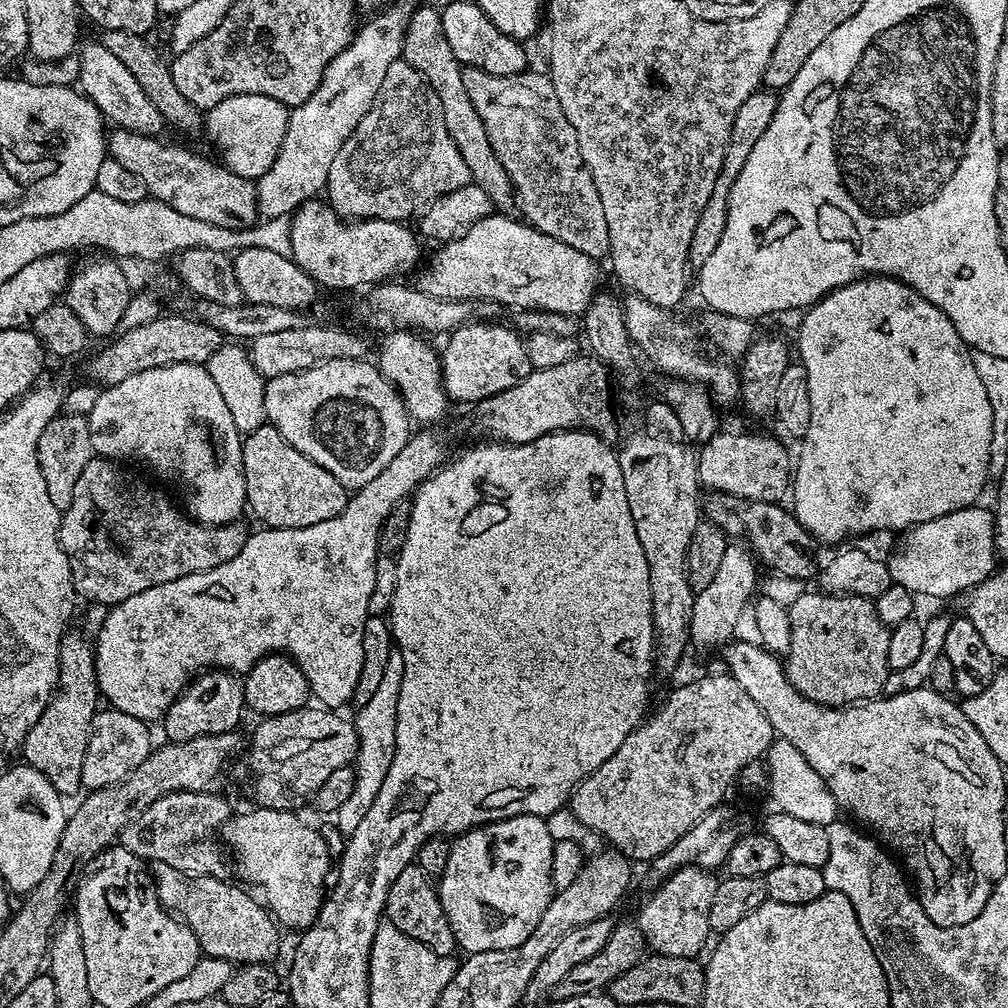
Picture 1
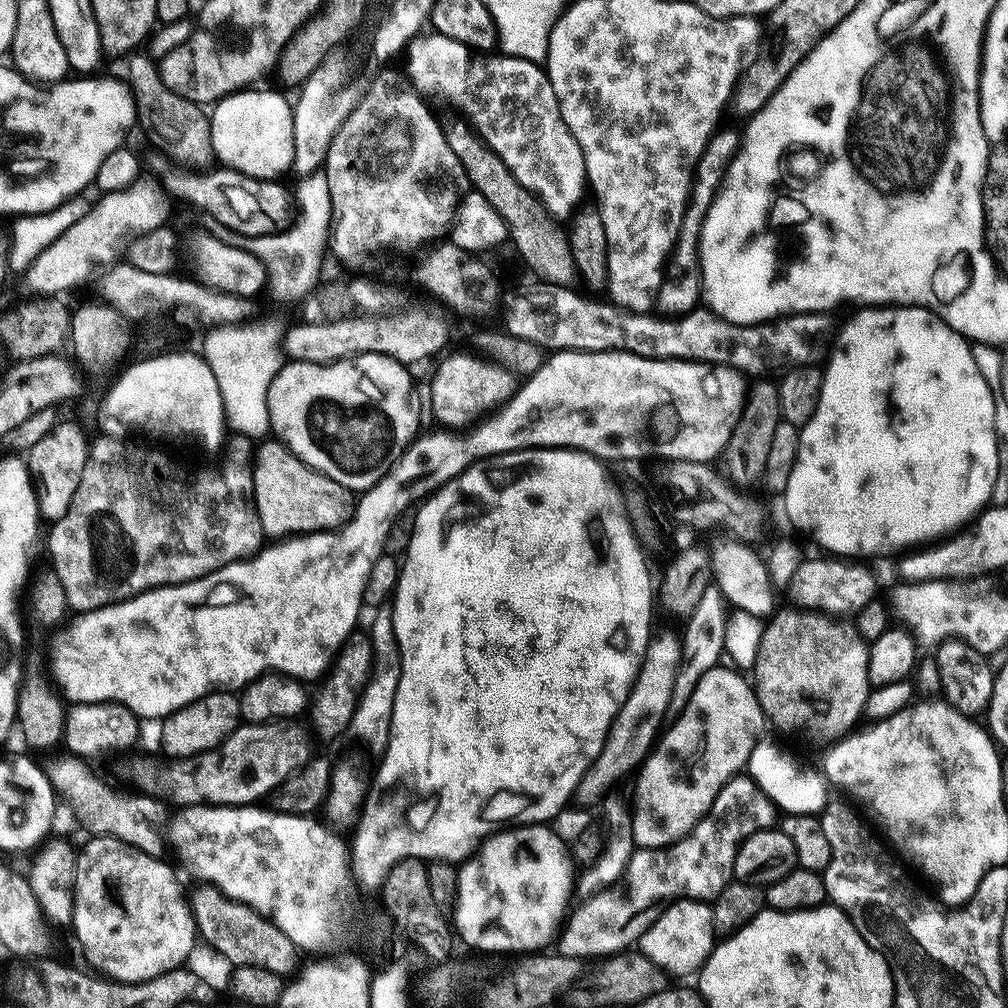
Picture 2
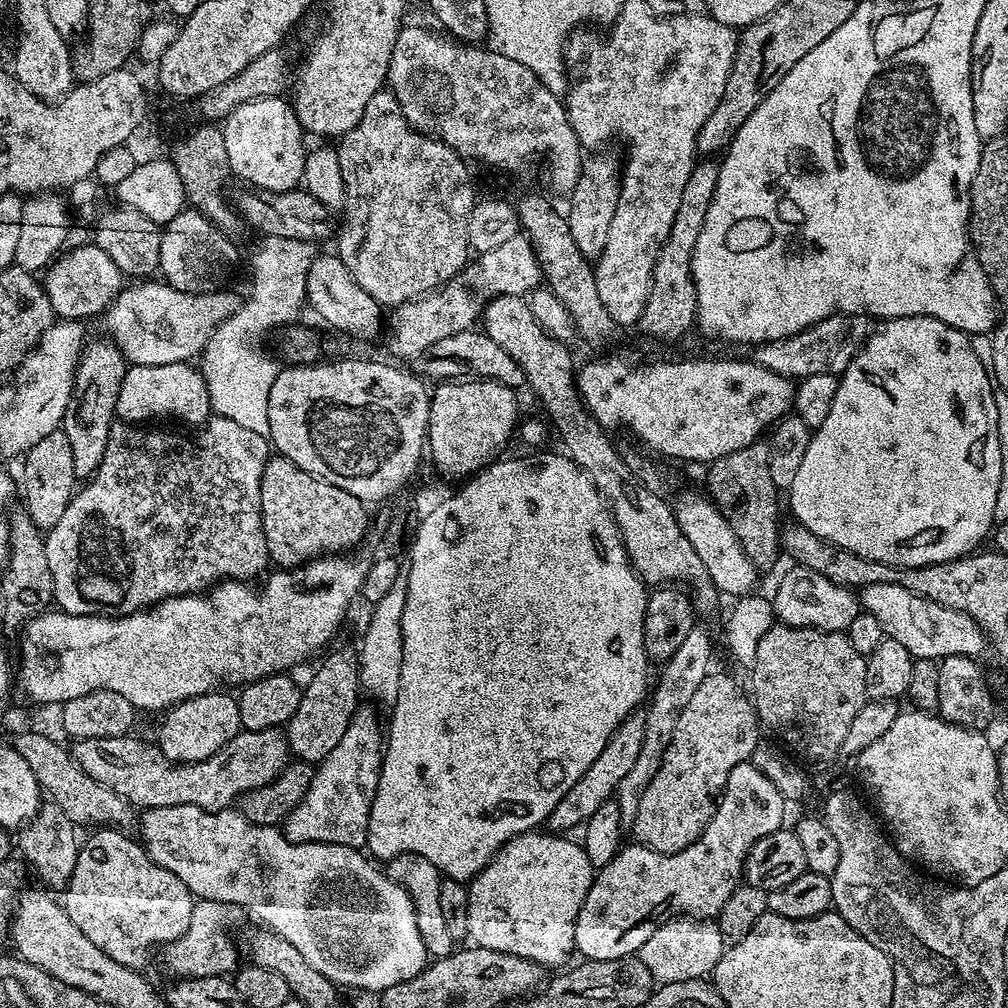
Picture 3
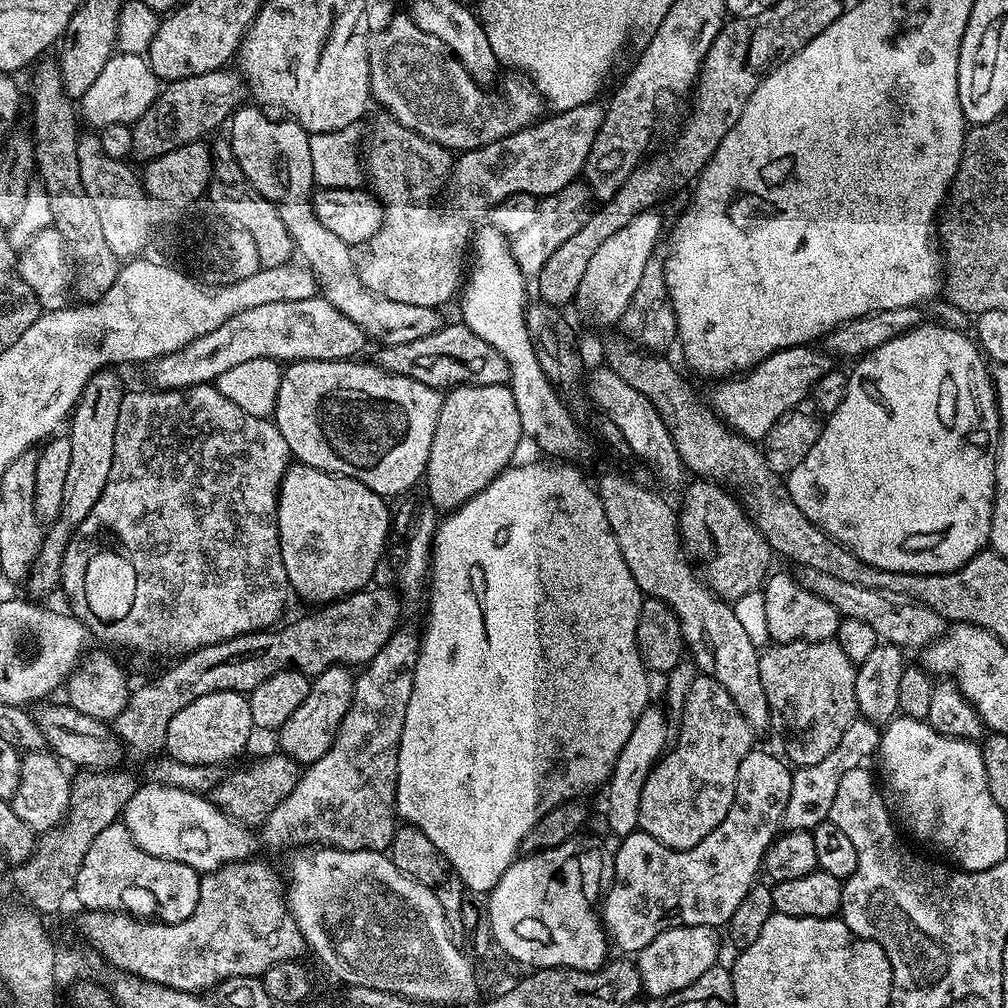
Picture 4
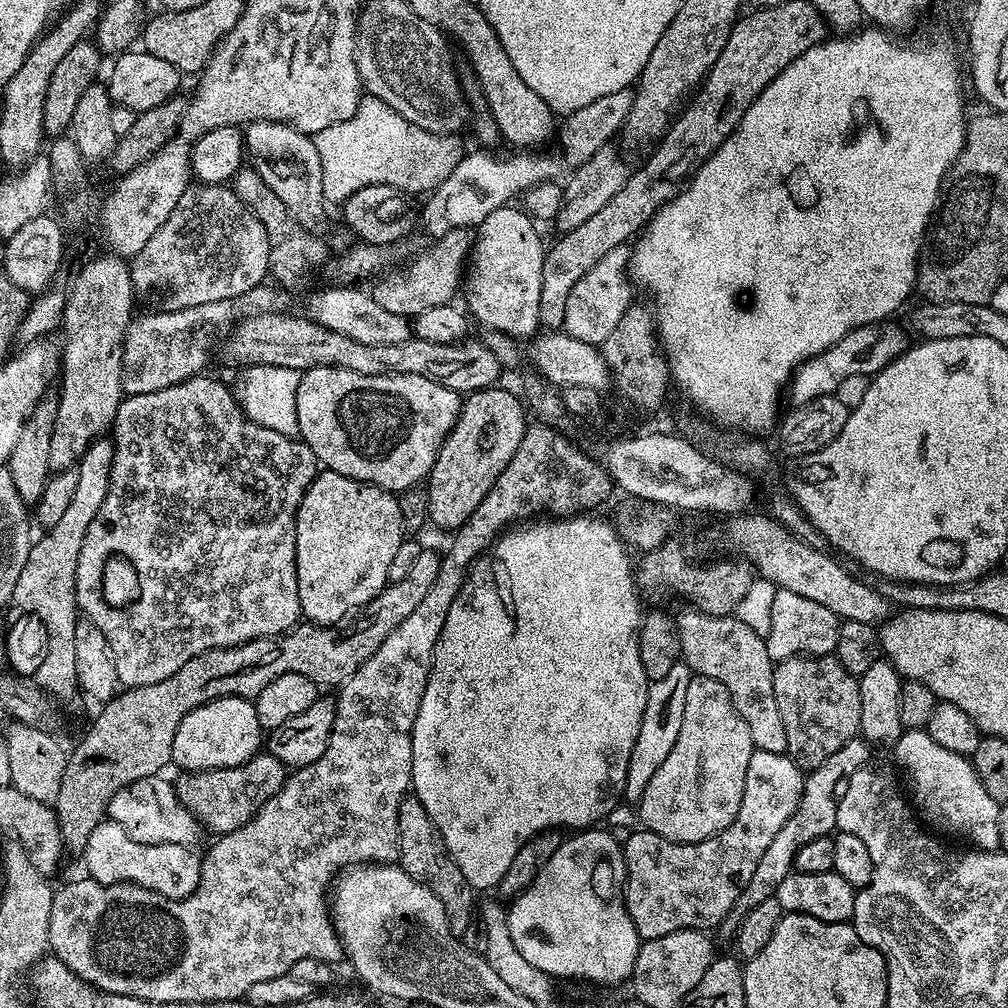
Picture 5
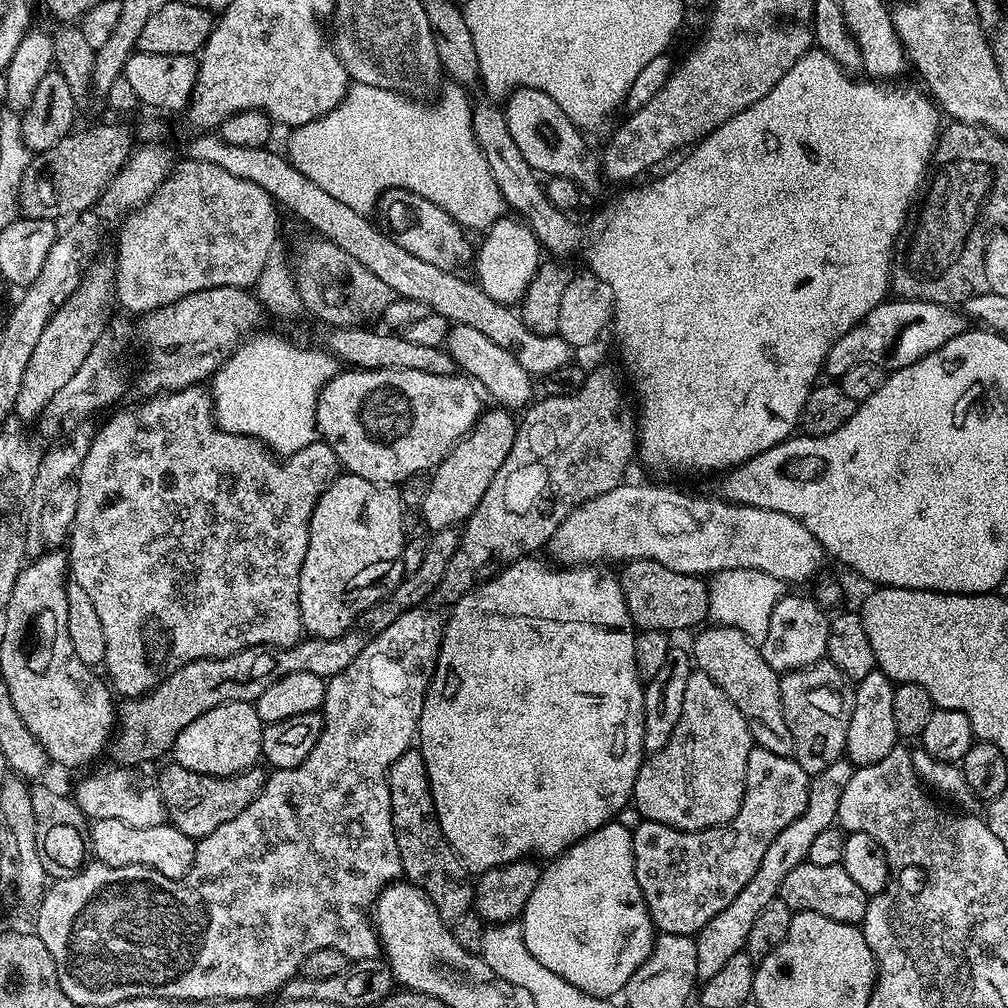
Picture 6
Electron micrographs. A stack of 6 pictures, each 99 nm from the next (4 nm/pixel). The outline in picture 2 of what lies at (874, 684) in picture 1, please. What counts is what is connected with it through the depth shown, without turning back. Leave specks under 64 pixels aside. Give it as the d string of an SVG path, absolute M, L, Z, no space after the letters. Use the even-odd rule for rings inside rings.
M787 607L774 611L764 624L754 665L756 697L771 727L834 742L853 731L864 716L870 691L869 641L862 638L851 619Z

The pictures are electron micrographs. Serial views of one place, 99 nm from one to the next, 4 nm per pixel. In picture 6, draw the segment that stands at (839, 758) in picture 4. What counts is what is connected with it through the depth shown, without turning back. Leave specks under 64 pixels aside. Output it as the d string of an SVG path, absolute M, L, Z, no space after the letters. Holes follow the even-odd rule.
M841 758L835 760L826 770L822 770L816 776L811 777L808 781L808 798L806 800L806 810L774 842L770 842L770 847L766 849L766 854L762 857L762 862L758 865L758 870L754 870L754 878L742 886L738 898L722 910L722 914L714 914L706 926L696 933L696 949L698 950L698 970L696 971L697 981L703 982L714 978L734 954L745 951L750 928L758 919L758 914L762 914L762 906L766 906L772 900L777 899L780 895L782 878L794 870L794 866L805 863L808 859L808 851L811 844L814 843L814 837L822 834L822 830L833 827L838 820L838 806L842 802L842 790L846 790L846 782L854 771L854 765L851 760Z

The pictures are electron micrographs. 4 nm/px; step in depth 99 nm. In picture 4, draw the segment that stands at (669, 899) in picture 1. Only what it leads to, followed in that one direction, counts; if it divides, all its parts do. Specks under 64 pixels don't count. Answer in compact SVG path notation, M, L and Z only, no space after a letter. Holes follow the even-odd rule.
M682 926L681 928L671 928L650 946L646 946L638 953L635 961L637 970L640 972L640 986L645 993L663 998L690 986L690 982L695 982L697 978L702 978L706 970L717 967L720 956L720 940L717 929L710 926Z

